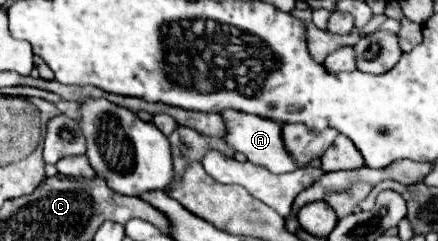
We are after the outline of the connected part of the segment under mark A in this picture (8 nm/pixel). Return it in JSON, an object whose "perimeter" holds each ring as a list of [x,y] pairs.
{"perimeter":[[[226,110],[222,112],[222,120],[224,120],[224,128],[226,134],[222,136],[224,142],[234,148],[236,152],[242,152],[250,162],[266,166],[270,172],[274,174],[282,174],[282,172],[292,172],[296,170],[296,162],[288,156],[288,152],[282,146],[282,130],[280,124],[254,116],[254,114],[246,114],[246,112],[238,112],[238,110]]]}

